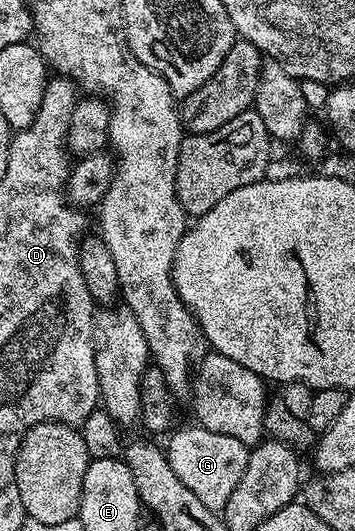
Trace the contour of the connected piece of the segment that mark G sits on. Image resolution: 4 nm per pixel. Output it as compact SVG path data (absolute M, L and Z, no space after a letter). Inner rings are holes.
M191 426L173 431L167 437L166 455L168 464L182 478L194 494L198 494L202 506L211 512L219 513L226 506L226 498L234 494L234 486L238 486L242 478L242 470L246 470L246 462L250 451L249 445L238 442L238 438L230 438L230 434L214 434L214 430L206 430L199 426Z

